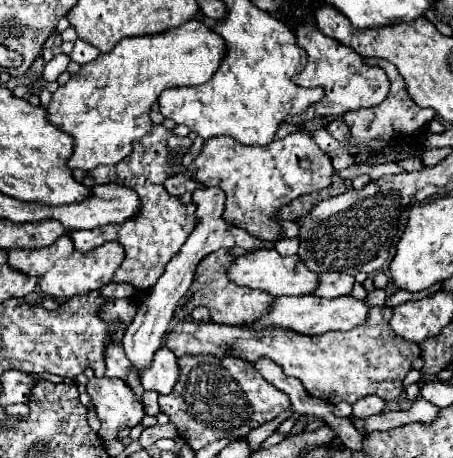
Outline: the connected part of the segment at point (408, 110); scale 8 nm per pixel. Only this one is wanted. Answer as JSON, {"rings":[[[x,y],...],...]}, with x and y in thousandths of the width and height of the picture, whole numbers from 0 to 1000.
{"rings":[[[804,127],[804,135],[812,144],[834,144],[852,157],[857,175],[861,175],[861,205],[857,214],[839,227],[839,231],[826,231],[826,236],[804,236],[804,240],[786,240],[786,245],[768,245],[755,253],[755,262],[768,271],[773,279],[773,310],[768,310],[768,332],[777,341],[790,341],[808,328],[817,328],[817,306],[830,306],[830,297],[865,297],[865,293],[887,293],[887,297],[918,297],[918,293],[932,293],[945,275],[945,266],[954,266],[958,258],[958,240],[945,240],[945,236],[927,236],[909,223],[909,214],[901,214],[896,197],[892,197],[892,170],[883,170],[874,144],[857,140],[852,131],[839,131],[839,127]]]}

